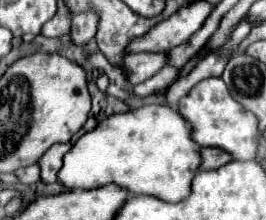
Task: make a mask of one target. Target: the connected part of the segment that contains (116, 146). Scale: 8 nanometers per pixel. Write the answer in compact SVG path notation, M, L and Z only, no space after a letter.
M150 104L124 114L104 118L92 132L86 132L64 156L58 178L64 186L90 190L110 182L132 194L152 194L166 202L188 198L192 178L200 168L200 146L192 142L192 128L178 110Z

